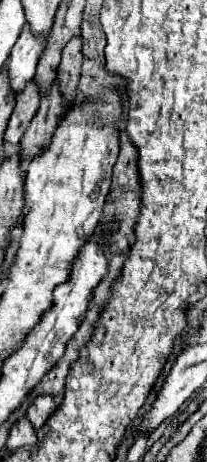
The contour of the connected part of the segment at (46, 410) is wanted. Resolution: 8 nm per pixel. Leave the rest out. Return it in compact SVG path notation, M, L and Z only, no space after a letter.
M42 396L42 398L36 398L32 402L32 406L28 408L26 416L28 420L32 422L32 428L34 430L40 430L44 426L44 422L48 422L48 418L52 416L52 412L56 410L54 406L54 400L50 396Z

